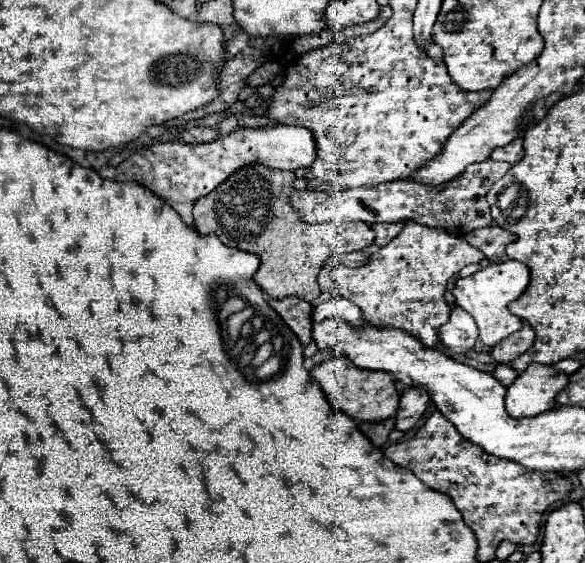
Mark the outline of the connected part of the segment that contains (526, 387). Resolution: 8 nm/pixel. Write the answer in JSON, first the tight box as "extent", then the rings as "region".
{"extent":[505,363,569,419],"region":[[[531,363],[507,389],[505,407],[515,419],[535,417],[555,407],[555,395],[565,389],[567,383],[569,377],[563,371]]]}

